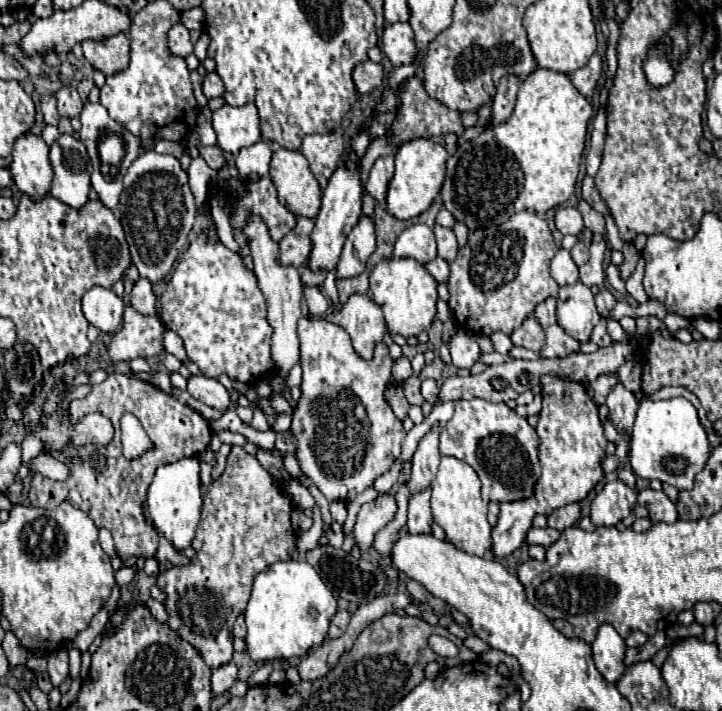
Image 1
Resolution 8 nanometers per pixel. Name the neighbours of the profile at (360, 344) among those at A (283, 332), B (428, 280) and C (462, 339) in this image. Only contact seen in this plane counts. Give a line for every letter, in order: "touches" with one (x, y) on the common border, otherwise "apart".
A: apart
B: touches (381, 312)
C: apart

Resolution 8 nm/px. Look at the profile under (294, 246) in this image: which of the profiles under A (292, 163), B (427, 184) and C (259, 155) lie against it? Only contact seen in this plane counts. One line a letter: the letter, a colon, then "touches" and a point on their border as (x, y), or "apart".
A: touches (306, 217)
B: apart
C: apart

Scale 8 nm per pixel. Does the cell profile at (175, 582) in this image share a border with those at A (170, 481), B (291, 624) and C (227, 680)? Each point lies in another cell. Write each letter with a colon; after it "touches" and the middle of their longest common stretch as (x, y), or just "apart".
A: touches (197, 522)
B: touches (255, 576)
C: touches (221, 665)

